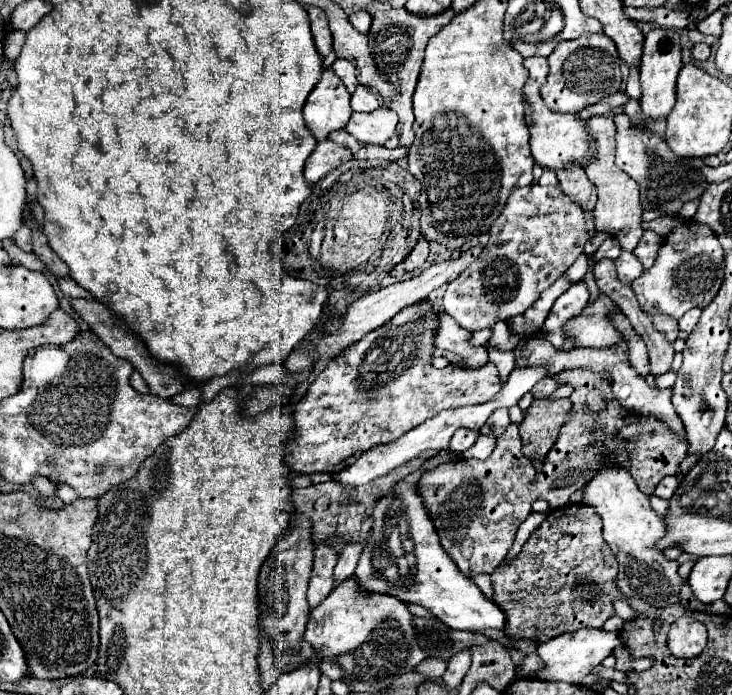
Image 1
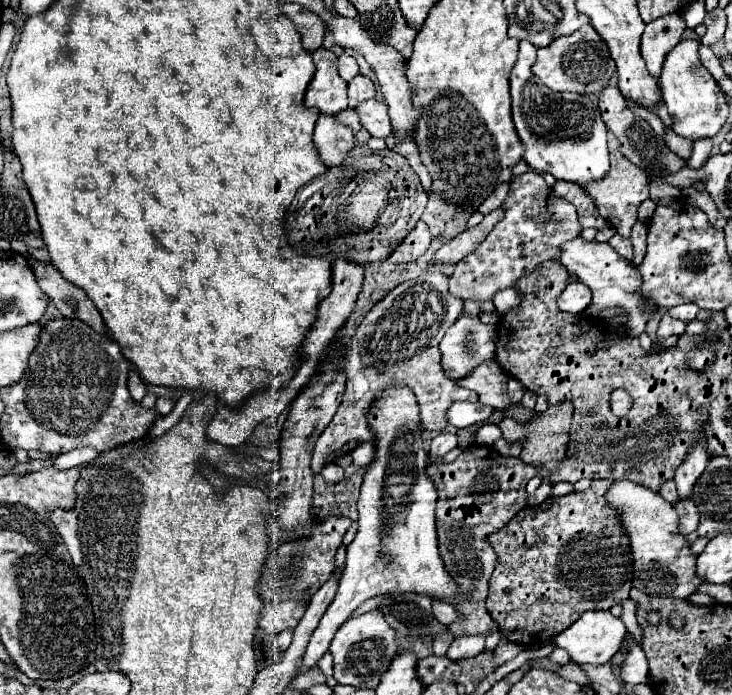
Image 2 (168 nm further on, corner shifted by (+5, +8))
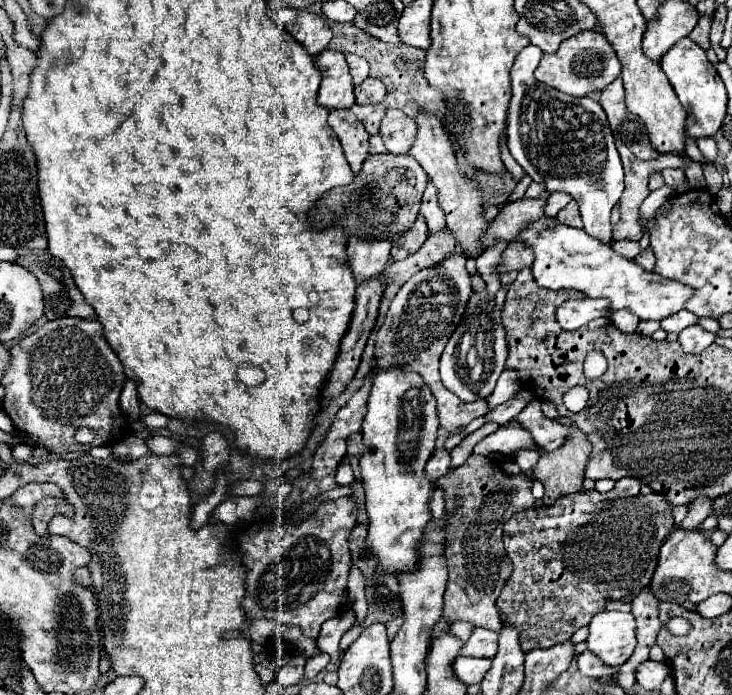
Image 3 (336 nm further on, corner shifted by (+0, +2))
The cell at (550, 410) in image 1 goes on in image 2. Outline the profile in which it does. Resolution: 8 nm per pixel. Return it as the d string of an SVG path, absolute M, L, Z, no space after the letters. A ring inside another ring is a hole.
M559 402L541 414L533 414L533 418L523 424L527 436L523 440L521 460L535 468L545 468L551 472L565 456L571 416L571 402Z

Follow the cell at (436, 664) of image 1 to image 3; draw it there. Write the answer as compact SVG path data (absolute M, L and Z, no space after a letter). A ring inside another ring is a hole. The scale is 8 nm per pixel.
M454 622L454 624L450 624L450 630L460 638L460 640L468 640L470 638L470 634L472 634L472 630L474 630L474 624L470 624L470 622Z

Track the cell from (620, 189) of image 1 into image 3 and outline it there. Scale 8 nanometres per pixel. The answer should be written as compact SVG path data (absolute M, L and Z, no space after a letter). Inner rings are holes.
M618 142L618 152L624 162L625 189L620 198L620 222L614 226L614 240L620 240L620 238L640 240L644 230L638 224L638 208L650 192L648 190L650 174L660 172L662 168L668 168L668 166L676 166L682 170L686 166L686 160L680 156L640 160L622 142Z

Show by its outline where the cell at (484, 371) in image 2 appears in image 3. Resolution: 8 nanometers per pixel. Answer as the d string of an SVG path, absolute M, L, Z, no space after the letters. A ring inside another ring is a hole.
M536 400L536 402L530 404L528 408L524 408L524 410L518 414L516 420L532 432L534 440L538 442L538 446L542 446L546 452L560 448L560 446L566 442L568 434L570 434L570 428L568 428L568 426L562 426L560 422L550 420L550 418L546 418L546 416L542 414L542 410L540 410L540 400Z

